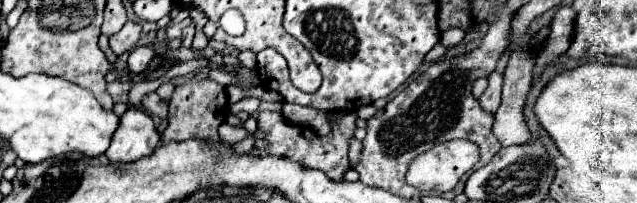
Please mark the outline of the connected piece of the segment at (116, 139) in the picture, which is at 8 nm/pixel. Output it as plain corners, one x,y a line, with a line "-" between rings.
129,108
121,116
119,130
115,132
105,156
109,158
111,166
123,166
149,156
157,146
159,134
155,130
153,118
143,110

